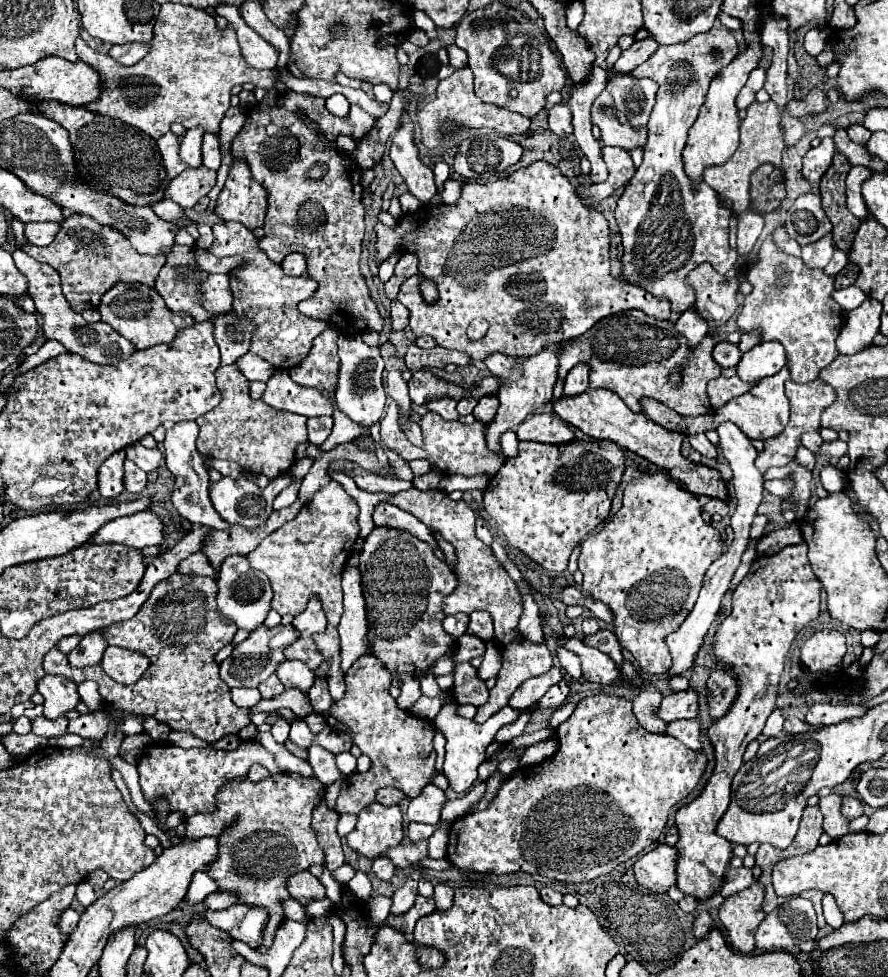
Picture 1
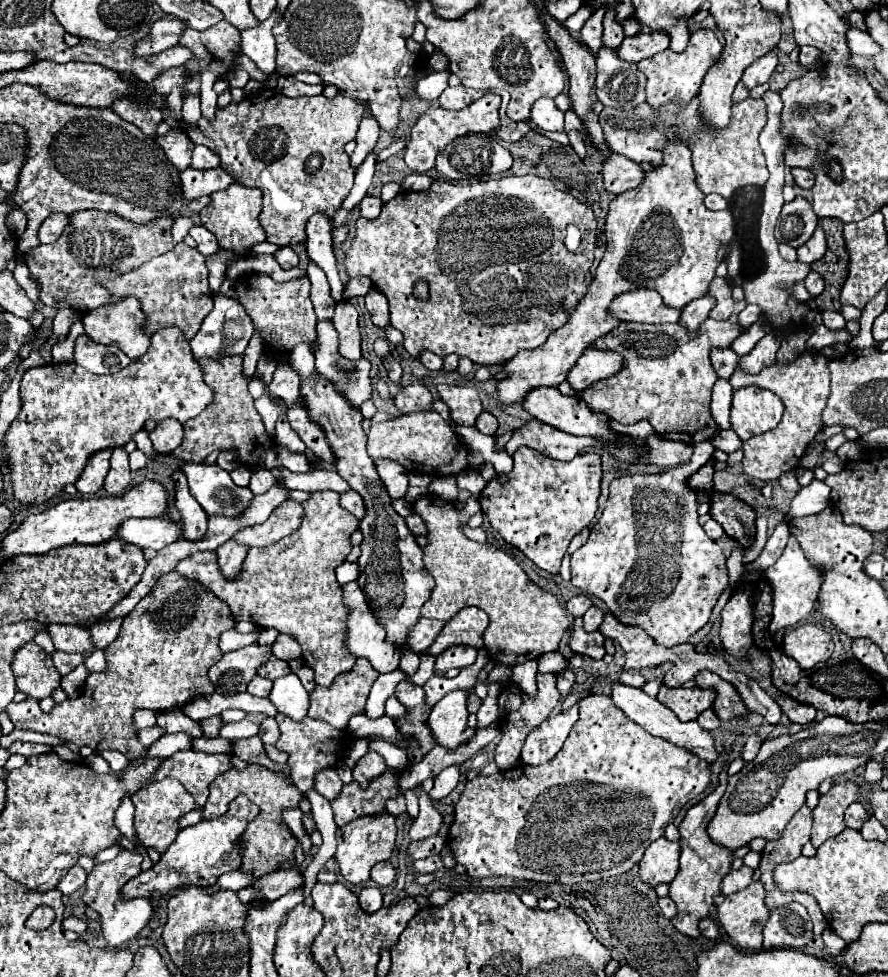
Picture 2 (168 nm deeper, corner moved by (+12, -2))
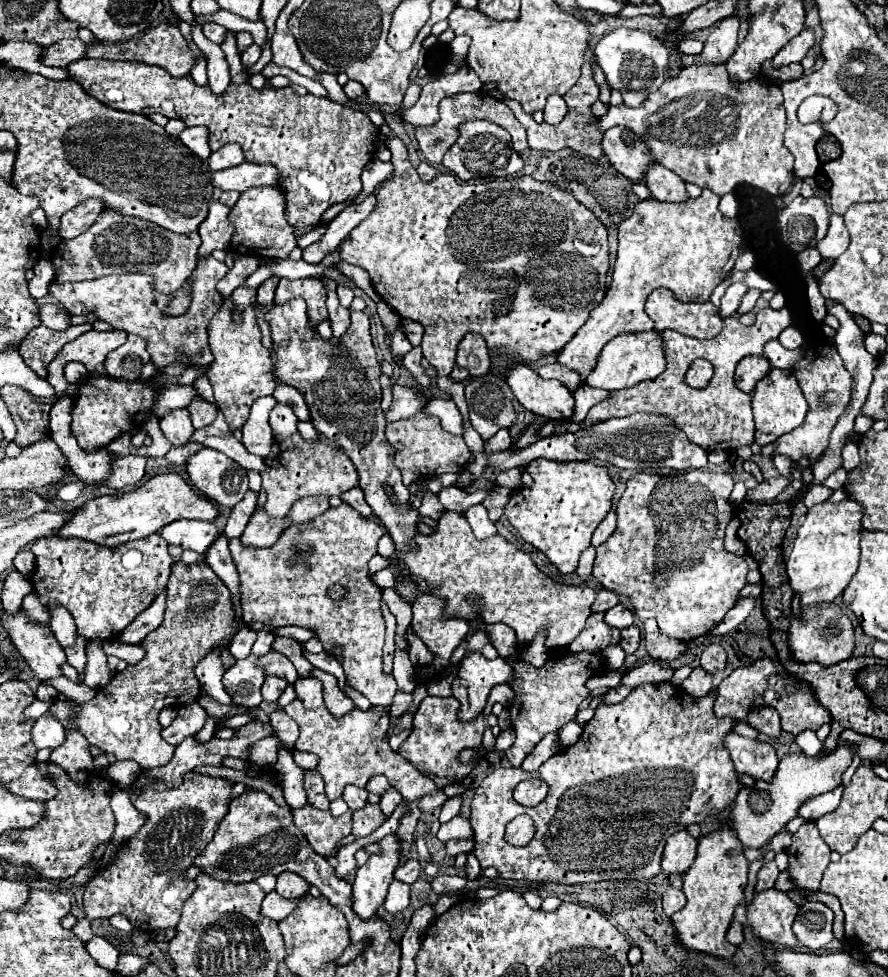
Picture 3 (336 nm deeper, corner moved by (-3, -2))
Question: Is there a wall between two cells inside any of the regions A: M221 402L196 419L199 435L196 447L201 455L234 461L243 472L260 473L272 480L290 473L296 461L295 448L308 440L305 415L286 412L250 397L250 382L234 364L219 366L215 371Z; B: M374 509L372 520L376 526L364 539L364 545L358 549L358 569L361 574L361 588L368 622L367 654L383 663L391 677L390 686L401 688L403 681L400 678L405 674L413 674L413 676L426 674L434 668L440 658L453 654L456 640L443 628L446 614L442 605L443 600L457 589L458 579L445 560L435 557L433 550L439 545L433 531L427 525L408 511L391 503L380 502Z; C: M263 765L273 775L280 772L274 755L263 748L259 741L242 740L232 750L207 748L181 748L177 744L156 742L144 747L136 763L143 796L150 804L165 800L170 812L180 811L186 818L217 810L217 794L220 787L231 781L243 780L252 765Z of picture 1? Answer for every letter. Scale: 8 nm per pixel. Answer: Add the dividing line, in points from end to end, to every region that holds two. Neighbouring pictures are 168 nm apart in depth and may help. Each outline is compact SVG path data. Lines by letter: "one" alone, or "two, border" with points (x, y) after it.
A: one
B: two, border (375, 526), (386, 526), (409, 532), (426, 542), (433, 549)
C: one

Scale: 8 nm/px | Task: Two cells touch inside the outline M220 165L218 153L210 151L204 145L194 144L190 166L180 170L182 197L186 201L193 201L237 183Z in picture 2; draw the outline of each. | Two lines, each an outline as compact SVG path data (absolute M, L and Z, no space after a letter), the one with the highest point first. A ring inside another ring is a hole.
M194 144L190 166L193 169L207 170L215 169L221 165L220 155L215 151L210 151L204 145Z
M189 166L180 170L182 197L186 201L193 201L199 197L210 196L217 191L227 189L237 180L229 175L221 166L215 169L199 170Z

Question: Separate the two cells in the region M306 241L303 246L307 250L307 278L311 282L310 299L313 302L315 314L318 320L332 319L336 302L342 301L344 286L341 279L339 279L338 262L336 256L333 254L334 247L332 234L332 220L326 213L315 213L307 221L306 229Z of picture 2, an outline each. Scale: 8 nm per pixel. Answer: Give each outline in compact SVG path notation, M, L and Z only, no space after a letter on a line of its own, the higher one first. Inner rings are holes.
M315 213L307 221L305 234L306 241L303 246L307 250L307 256L323 268L333 300L342 301L344 286L339 279L338 262L333 254L332 220L326 213Z
M307 257L307 278L311 282L310 299L313 302L315 314L318 320L332 319L336 302L331 295L329 282L323 271L310 257Z

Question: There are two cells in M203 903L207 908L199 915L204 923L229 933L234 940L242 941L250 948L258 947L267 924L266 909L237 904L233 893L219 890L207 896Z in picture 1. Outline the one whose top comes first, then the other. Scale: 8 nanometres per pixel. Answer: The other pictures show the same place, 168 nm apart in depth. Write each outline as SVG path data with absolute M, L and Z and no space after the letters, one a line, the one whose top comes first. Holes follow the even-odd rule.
M218 890L207 896L203 903L205 904L205 907L209 909L220 910L237 904L237 899L233 893Z
M234 904L220 910L206 908L199 912L204 923L229 933L234 940L242 941L250 948L258 947L267 924L268 913L263 908Z

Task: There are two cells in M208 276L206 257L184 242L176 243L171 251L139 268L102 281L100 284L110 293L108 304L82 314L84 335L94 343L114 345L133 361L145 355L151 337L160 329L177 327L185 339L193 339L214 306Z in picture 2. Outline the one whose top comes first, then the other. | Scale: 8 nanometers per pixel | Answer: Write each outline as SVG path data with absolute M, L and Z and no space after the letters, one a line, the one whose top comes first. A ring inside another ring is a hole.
M179 242L171 251L100 284L110 293L108 304L117 304L127 298L137 299L146 318L142 325L145 333L153 336L160 329L177 327L185 339L190 340L199 332L205 317L213 310L214 293L209 288L208 276L206 257L196 248Z
M127 298L117 304L106 304L97 309L88 310L88 313L82 314L81 319L85 326L84 335L90 341L103 345L114 345L133 361L145 355L149 348L152 336L145 333L143 329L142 325L146 318L141 312L141 305L135 298Z

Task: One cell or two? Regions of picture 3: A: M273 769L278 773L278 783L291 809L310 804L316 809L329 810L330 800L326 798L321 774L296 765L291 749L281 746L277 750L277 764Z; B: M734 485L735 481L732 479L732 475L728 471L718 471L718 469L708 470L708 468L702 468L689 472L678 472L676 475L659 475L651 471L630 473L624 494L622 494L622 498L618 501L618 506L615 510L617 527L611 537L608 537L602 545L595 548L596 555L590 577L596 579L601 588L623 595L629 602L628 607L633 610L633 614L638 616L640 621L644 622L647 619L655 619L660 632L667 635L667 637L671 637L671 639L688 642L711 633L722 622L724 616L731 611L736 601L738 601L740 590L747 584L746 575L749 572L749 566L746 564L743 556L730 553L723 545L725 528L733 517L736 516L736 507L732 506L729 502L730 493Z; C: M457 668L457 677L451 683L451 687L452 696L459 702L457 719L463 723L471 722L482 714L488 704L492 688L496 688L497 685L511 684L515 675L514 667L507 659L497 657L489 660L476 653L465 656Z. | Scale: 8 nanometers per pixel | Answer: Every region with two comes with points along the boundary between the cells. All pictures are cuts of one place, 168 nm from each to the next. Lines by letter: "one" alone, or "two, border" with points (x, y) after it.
A: two, border (304, 770), (302, 773), (302, 785), (308, 803)
B: one
C: one

